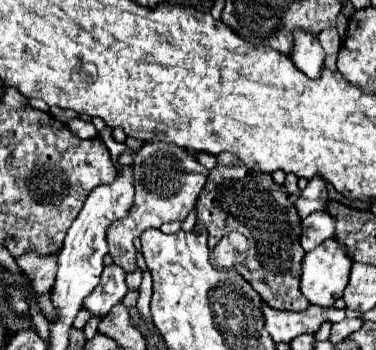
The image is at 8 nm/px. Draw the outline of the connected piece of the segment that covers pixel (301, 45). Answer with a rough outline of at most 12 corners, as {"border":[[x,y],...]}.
{"border":[[296,31],[290,59],[310,79],[320,77],[324,49]]}

